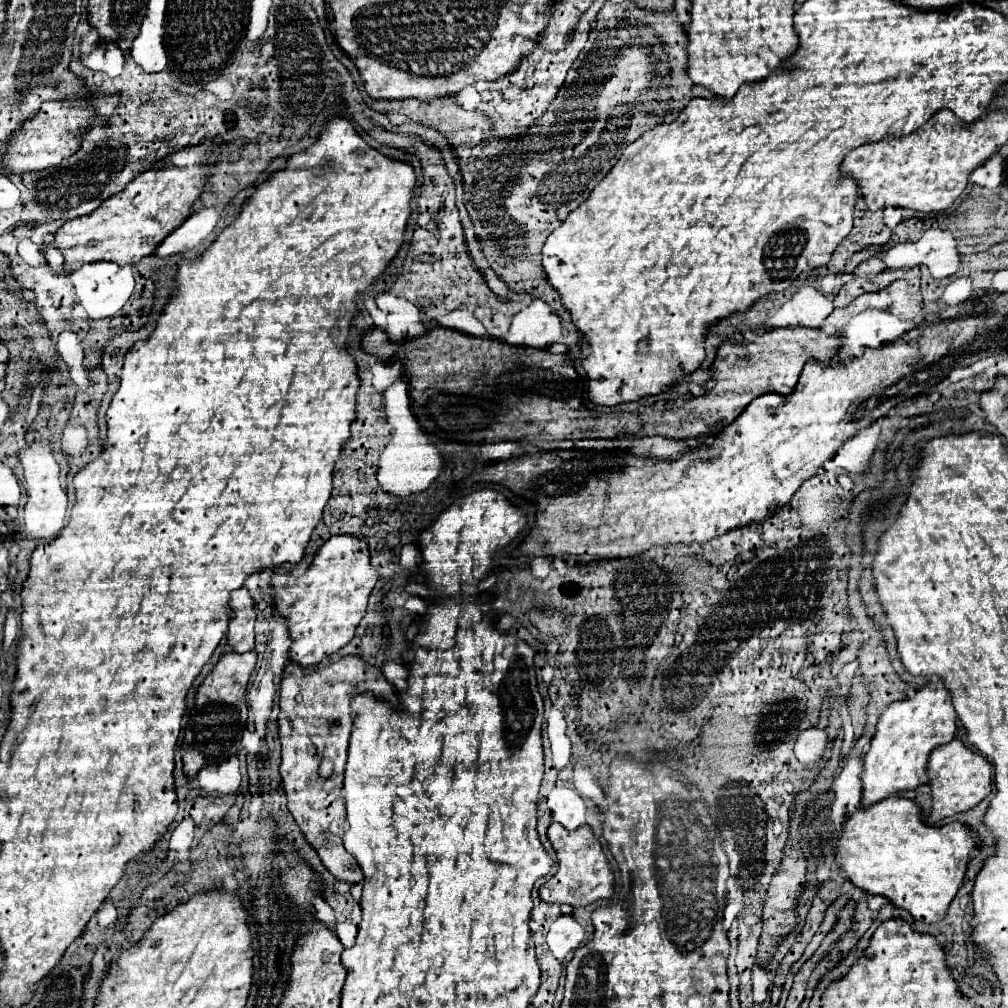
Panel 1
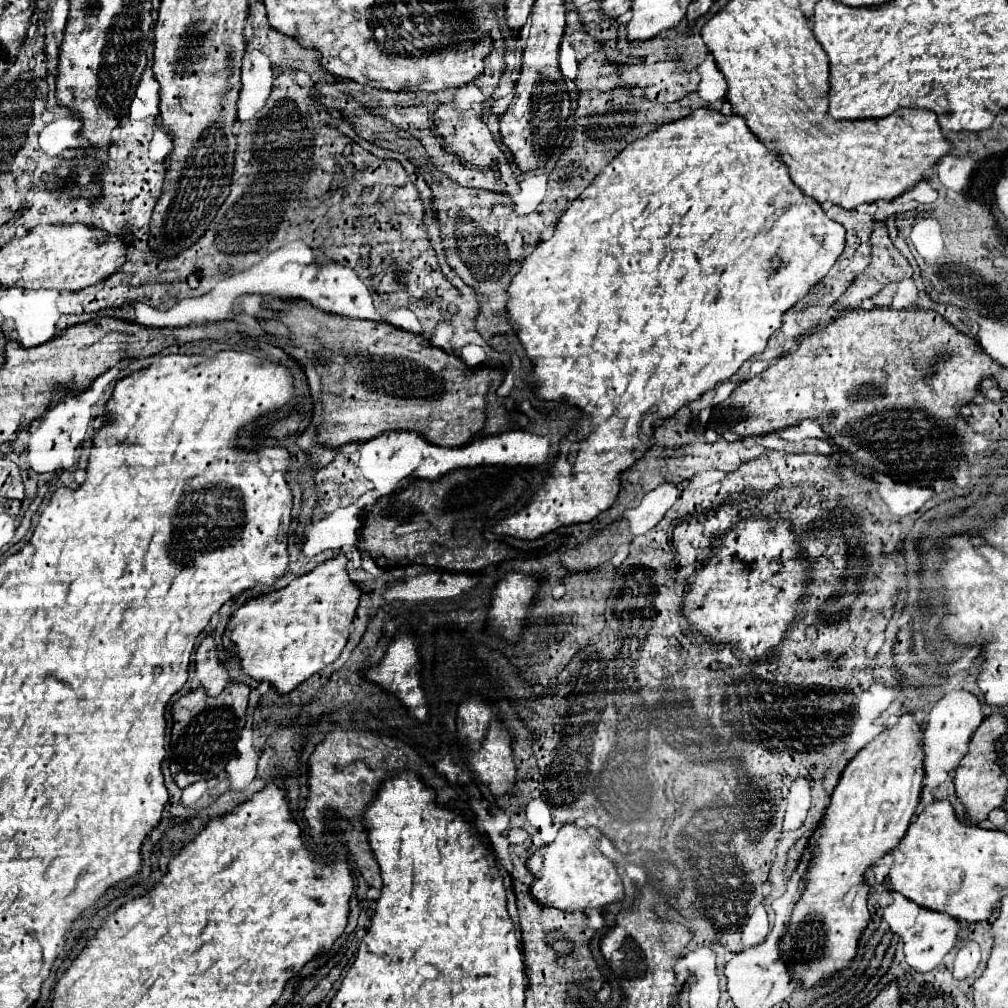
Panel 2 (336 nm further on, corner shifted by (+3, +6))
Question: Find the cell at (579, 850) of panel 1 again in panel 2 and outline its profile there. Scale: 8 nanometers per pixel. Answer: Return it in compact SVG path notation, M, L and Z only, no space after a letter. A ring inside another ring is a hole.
M565 824L555 842L539 848L527 860L529 872L535 876L531 894L543 906L553 906L563 912L575 912L585 908L599 908L611 902L623 900L623 882L617 874L615 864L599 850L599 840L585 828Z

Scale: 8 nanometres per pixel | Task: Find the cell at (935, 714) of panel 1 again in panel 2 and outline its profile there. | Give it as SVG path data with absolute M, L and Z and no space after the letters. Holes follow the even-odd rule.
M903 714L895 726L879 734L873 742L857 752L857 756L847 764L841 774L841 780L831 796L831 802L823 816L823 828L815 838L815 856L811 856L811 868L807 868L807 878L803 880L803 892L795 902L791 920L781 938L781 960L787 964L789 974L805 990L811 990L819 984L825 984L837 972L849 968L849 962L857 956L857 942L871 922L867 908L867 898L871 892L865 872L873 866L873 860L891 852L899 840L905 836L909 822L919 804L921 782L925 778L923 770L923 744L921 730L913 714Z

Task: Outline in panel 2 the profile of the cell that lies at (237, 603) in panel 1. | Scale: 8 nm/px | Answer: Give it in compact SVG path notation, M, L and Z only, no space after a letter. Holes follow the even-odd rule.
M207 634L203 644L195 654L195 676L199 686L207 692L207 696L217 696L227 686L227 670L225 660L219 660L217 648L213 644L213 634Z

